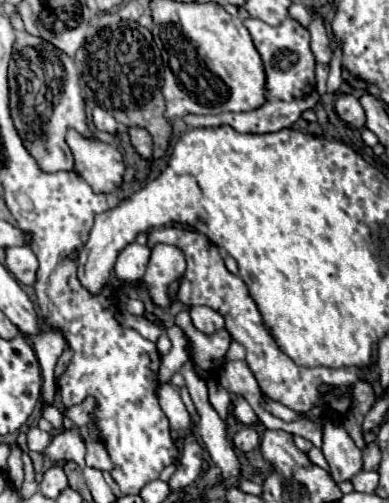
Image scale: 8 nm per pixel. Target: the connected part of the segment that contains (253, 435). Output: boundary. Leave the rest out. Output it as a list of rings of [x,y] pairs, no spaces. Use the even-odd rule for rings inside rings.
[[[245,425],[245,427],[241,427],[241,429],[235,433],[233,443],[235,443],[235,447],[237,447],[239,451],[247,453],[247,451],[251,451],[251,449],[255,449],[255,447],[259,445],[259,433],[255,431],[255,427]]]

